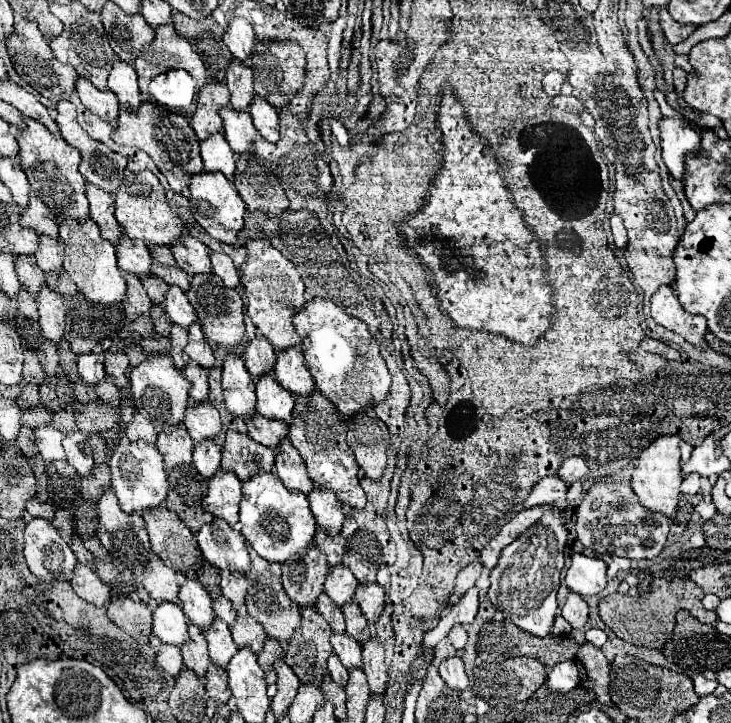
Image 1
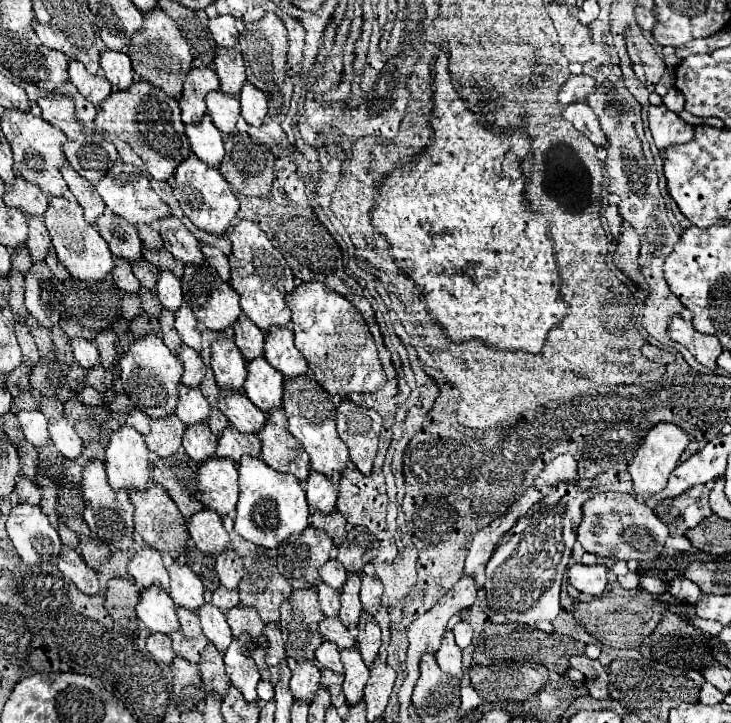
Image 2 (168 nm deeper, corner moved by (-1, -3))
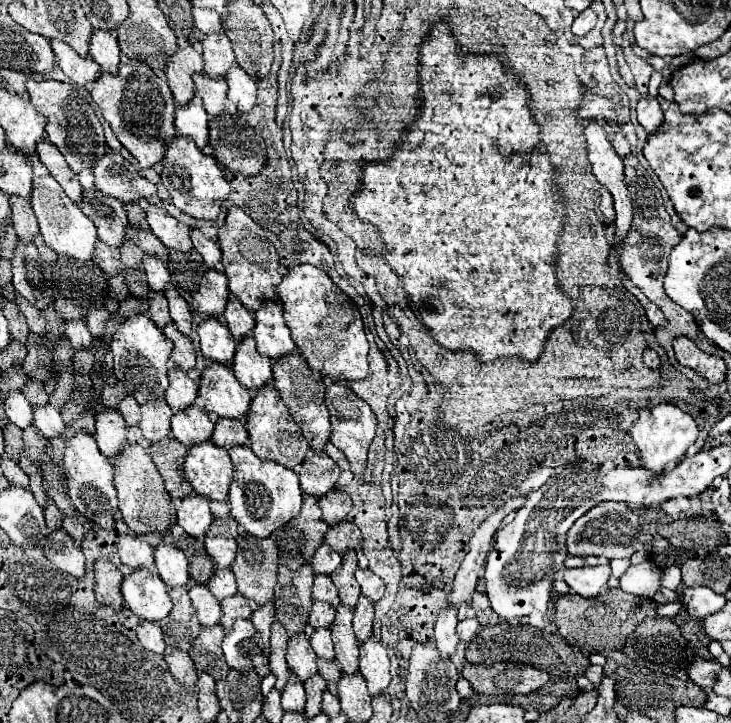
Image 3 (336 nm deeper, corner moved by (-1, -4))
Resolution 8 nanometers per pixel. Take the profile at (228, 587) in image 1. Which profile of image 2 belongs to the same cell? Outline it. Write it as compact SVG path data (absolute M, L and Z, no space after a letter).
M225 551L217 557L215 571L225 589L237 589L239 581L243 579L243 561L235 551Z

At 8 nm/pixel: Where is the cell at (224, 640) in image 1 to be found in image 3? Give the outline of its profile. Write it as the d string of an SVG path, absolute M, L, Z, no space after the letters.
M195 584L191 590L189 590L189 598L193 602L193 608L197 610L197 618L203 626L209 626L209 624L217 624L223 616L221 612L221 606L217 602L217 598L209 592L207 586L203 584Z

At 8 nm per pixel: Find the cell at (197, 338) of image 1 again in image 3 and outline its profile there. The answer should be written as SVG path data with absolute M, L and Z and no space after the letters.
M167 284L165 298L169 300L169 314L171 314L173 322L177 324L179 332L189 334L189 330L191 330L191 312L189 312L187 302L179 296L179 292L175 290L173 284Z

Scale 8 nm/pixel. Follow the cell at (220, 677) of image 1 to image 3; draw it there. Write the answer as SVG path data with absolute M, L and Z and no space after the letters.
M215 624L211 628L201 626L201 632L191 642L191 650L189 650L189 656L193 658L197 672L207 672L215 680L219 680L221 676L227 676L229 666L223 658L223 650L221 650L221 642L223 642L225 634L221 624Z

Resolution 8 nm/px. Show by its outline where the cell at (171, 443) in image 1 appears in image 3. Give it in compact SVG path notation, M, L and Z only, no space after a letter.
M163 398L149 400L149 402L141 404L141 414L143 414L143 418L139 422L139 428L149 442L163 440L163 438L171 436L171 426L169 424L171 424L171 414L173 412Z

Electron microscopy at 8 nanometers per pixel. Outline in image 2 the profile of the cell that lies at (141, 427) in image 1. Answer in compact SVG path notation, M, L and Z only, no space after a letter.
M133 409L133 411L129 411L129 415L127 415L127 425L133 427L133 429L137 429L139 433L147 435L147 433L149 433L149 427L151 427L151 419L149 419L147 415L143 415L143 411Z

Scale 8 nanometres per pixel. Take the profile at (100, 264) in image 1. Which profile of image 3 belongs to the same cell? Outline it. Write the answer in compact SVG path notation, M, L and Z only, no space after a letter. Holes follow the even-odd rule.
M41 176L41 178L33 180L31 208L37 216L37 224L39 224L41 236L45 238L47 246L51 246L61 256L71 258L79 266L85 266L85 264L95 266L95 262L91 260L91 254L93 254L93 248L97 242L97 228L81 212L81 208L67 198L67 194L63 192L63 188L59 188L59 184L53 176ZM47 188L49 188L49 192L47 192Z

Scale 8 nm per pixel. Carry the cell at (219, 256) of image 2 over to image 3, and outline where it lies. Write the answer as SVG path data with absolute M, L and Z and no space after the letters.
M193 228L191 230L191 240L193 240L193 248L203 256L203 262L209 264L211 268L221 270L221 250L217 248L217 244L209 238L205 238L201 234L201 230Z

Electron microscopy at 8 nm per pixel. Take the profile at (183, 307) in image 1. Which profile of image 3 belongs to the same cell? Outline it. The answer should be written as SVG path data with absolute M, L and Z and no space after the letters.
M147 254L143 258L143 270L145 270L147 282L153 290L165 290L165 286L169 282L169 270L167 270L165 262L159 256Z

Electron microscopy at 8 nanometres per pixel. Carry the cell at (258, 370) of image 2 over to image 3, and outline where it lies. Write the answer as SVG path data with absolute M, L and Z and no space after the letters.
M245 336L237 350L235 350L235 358L231 364L231 370L235 374L235 378L249 390L257 390L263 384L269 384L273 380L273 370L271 370L273 362L269 356L263 356L257 352L255 348L255 340L253 336Z

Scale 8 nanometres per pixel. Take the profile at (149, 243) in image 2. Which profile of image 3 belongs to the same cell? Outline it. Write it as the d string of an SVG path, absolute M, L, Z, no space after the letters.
M129 202L129 204L125 204L125 210L127 210L127 216L129 216L129 224L131 224L131 226L149 230L147 220L145 220L145 210L143 210L137 202Z

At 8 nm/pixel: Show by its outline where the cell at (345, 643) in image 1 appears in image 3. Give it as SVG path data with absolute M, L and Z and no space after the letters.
M313 600L313 608L311 608L311 614L309 614L309 620L307 624L311 628L329 628L331 626L331 618L335 618L335 610L331 604L327 602L319 602L319 600Z

